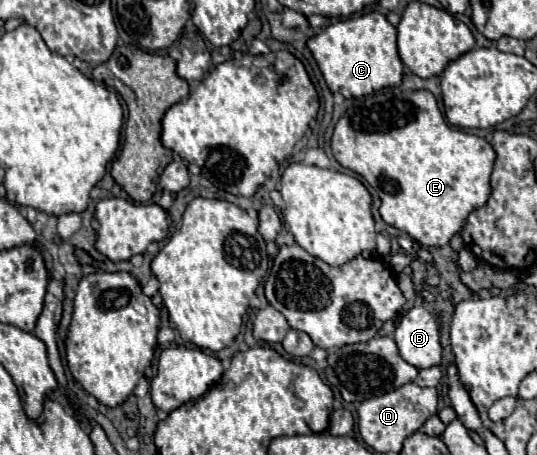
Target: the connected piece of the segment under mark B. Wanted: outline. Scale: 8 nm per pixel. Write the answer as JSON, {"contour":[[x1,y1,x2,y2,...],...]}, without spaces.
{"contour":[[414,306,408,310,396,332,394,332,400,356,416,366,428,368,442,362,442,344,440,344,440,318,424,306]]}

